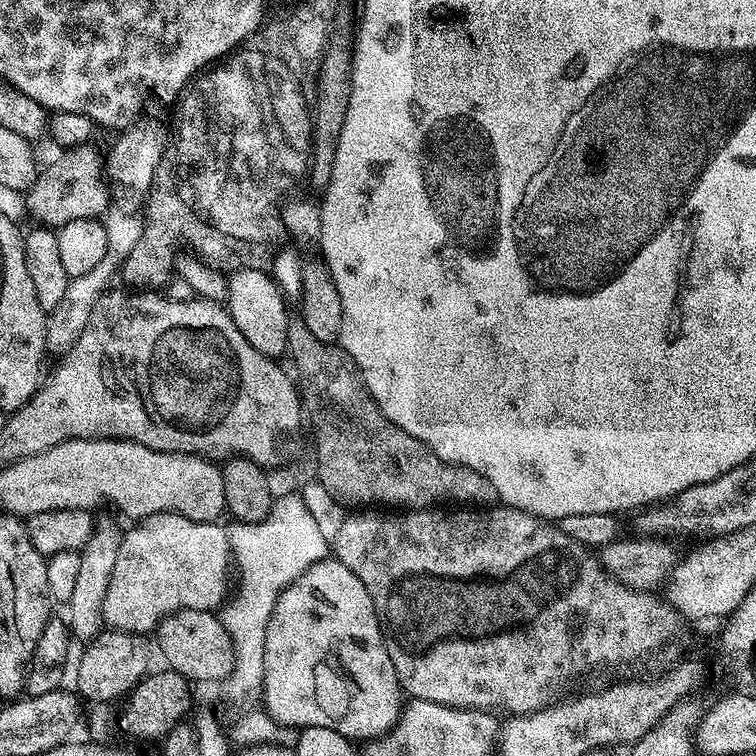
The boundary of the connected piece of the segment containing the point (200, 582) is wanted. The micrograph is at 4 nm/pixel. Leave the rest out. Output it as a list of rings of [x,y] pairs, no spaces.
[[[163,512],[162,514],[154,514],[153,516],[145,516],[143,520],[133,523],[131,525],[132,529],[125,531],[120,538],[120,545],[118,546],[118,559],[114,561],[114,570],[110,574],[110,584],[106,586],[106,594],[104,601],[102,602],[102,614],[104,615],[104,624],[107,625],[109,629],[115,630],[117,632],[135,632],[137,634],[148,634],[151,633],[154,629],[158,627],[160,621],[164,619],[165,616],[170,615],[171,612],[177,612],[178,610],[182,610],[185,608],[186,610],[206,610],[207,612],[211,612],[213,610],[219,609],[221,604],[225,601],[226,592],[224,596],[224,590],[229,589],[230,580],[228,584],[228,572],[230,576],[230,553],[228,551],[228,534],[227,531],[223,527],[219,528],[221,525],[219,523],[213,522],[210,524],[203,524],[202,522],[194,522],[190,518],[182,518],[182,514],[174,514],[173,512]]]

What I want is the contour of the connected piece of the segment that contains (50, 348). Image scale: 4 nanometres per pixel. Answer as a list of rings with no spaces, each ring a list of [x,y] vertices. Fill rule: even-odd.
[[[109,203],[106,213],[106,254],[102,254],[98,266],[93,266],[87,274],[71,277],[66,286],[66,294],[62,294],[62,302],[47,313],[46,349],[51,355],[53,352],[53,357],[59,358],[69,352],[82,334],[94,302],[98,302],[98,298],[102,298],[102,294],[109,291],[111,284],[108,283],[111,282],[112,275],[116,276],[121,271],[130,250],[133,250],[134,244],[142,236],[143,220],[143,211],[131,212],[124,204]]]

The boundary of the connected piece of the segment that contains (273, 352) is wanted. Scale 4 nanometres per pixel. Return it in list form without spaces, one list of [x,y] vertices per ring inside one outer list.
[[[243,268],[231,273],[227,277],[228,293],[226,297],[226,307],[234,326],[242,330],[242,338],[258,350],[258,354],[273,358],[283,357],[288,351],[286,342],[286,330],[290,319],[290,311],[284,303],[286,297],[280,291],[279,284],[265,270],[250,270]]]

